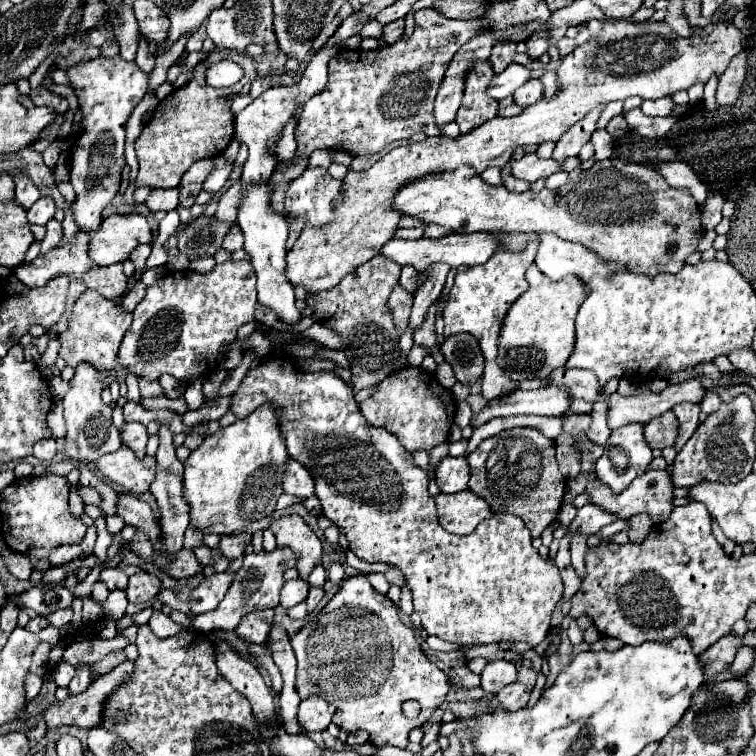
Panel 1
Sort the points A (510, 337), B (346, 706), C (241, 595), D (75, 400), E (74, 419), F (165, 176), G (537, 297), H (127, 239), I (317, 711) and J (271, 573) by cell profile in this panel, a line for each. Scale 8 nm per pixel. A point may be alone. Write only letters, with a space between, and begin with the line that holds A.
A G
B
C J
D E
F
H
I

